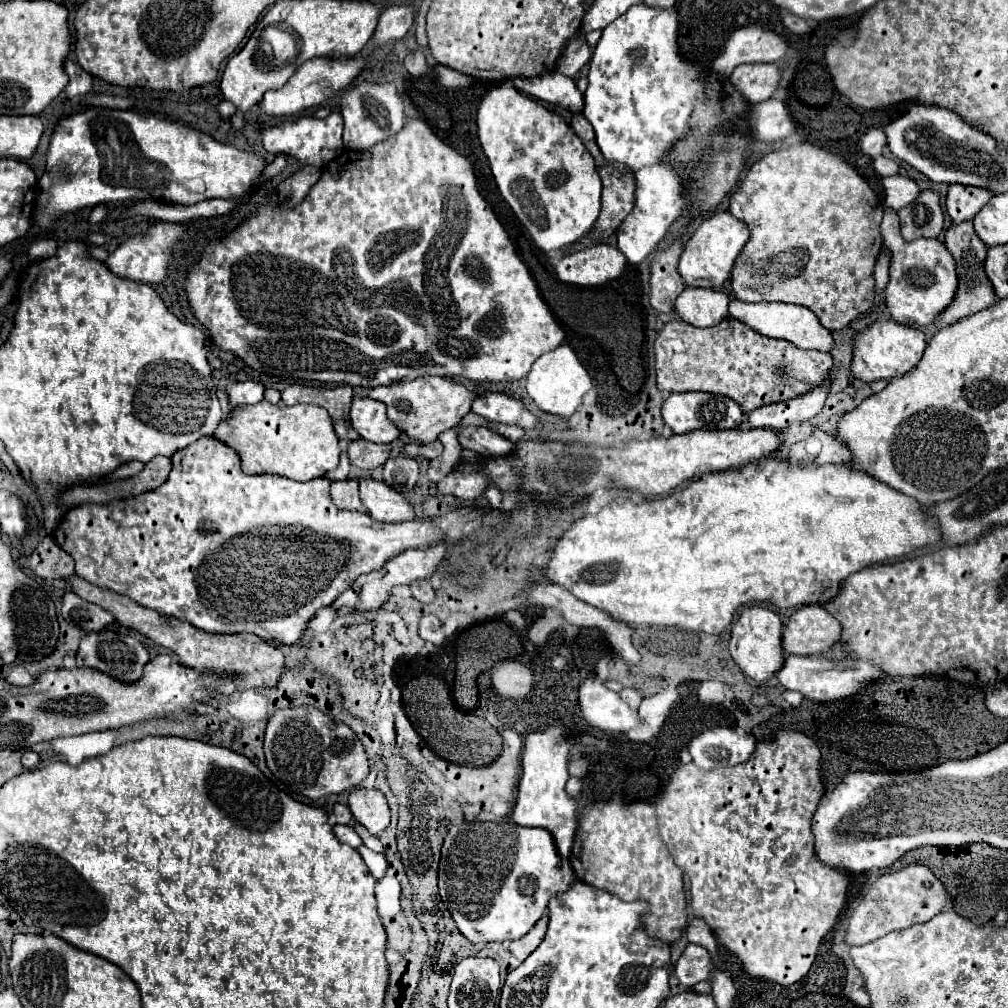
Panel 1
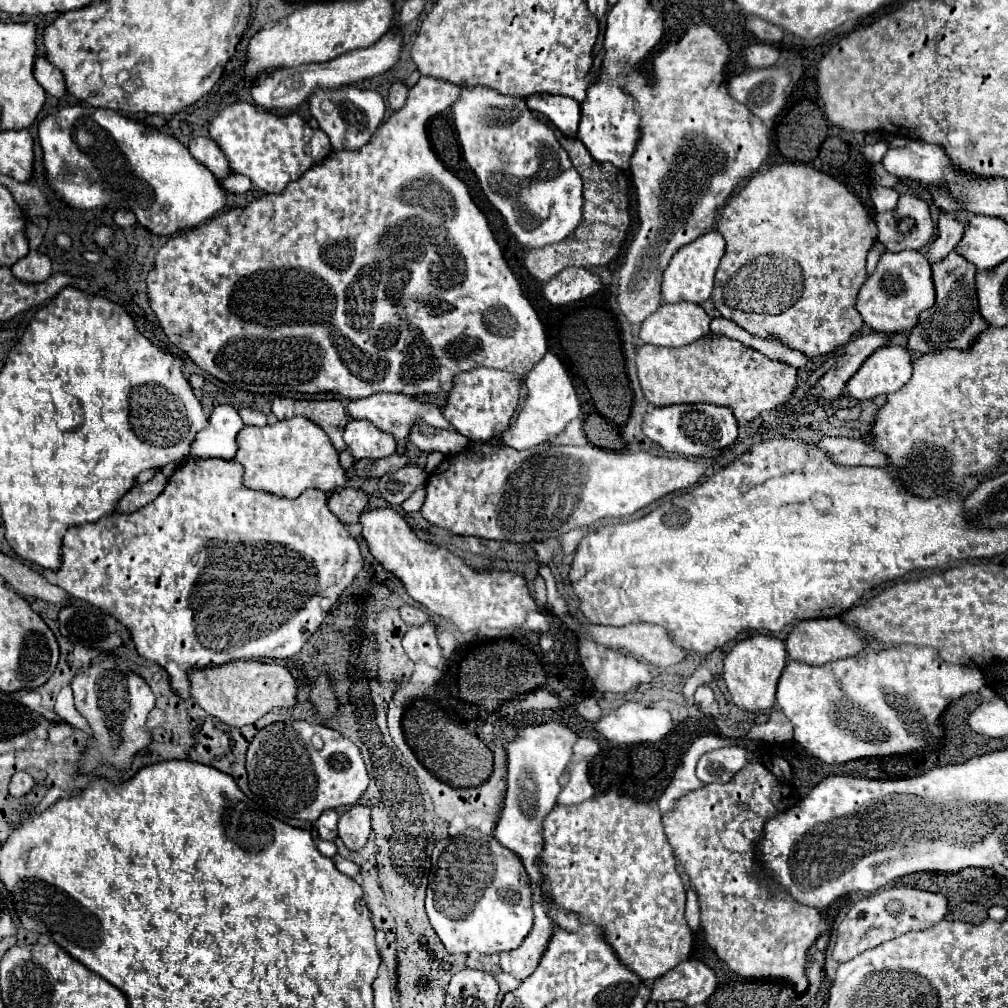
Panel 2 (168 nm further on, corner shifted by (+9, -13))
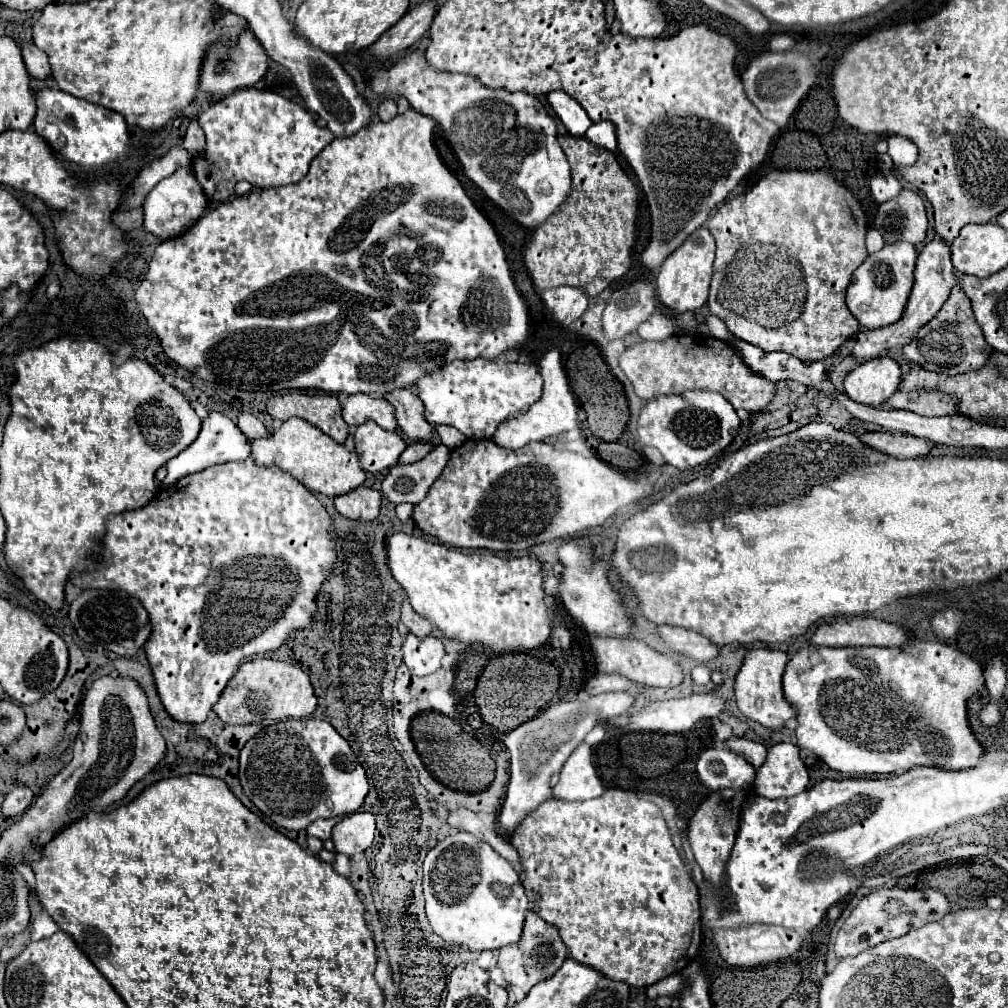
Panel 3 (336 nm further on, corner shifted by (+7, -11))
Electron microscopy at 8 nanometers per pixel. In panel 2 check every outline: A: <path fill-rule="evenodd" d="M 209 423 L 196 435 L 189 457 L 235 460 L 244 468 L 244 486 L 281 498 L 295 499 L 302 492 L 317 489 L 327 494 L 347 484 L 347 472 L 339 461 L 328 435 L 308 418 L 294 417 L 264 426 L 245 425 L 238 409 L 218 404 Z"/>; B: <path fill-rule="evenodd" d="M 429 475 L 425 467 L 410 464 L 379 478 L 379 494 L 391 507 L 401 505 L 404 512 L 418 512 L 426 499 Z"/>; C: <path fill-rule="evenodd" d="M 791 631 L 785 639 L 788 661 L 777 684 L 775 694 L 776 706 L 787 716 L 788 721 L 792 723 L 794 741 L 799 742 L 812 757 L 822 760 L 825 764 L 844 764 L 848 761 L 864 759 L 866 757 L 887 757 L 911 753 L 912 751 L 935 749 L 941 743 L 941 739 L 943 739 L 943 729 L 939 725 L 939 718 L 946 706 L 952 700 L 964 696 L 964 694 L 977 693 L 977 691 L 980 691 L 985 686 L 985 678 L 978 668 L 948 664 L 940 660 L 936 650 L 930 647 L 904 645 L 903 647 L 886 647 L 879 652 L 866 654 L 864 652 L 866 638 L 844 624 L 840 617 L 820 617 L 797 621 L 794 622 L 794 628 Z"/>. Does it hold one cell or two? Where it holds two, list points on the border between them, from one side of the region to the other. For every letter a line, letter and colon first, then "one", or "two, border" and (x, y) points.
A: two, border (244, 424), (236, 434), (236, 450), (233, 458)
B: two, border (425, 483), (422, 483), (400, 504)
C: two, border (863, 652), (827, 661), (821, 665), (811, 665), (794, 659), (788, 659)

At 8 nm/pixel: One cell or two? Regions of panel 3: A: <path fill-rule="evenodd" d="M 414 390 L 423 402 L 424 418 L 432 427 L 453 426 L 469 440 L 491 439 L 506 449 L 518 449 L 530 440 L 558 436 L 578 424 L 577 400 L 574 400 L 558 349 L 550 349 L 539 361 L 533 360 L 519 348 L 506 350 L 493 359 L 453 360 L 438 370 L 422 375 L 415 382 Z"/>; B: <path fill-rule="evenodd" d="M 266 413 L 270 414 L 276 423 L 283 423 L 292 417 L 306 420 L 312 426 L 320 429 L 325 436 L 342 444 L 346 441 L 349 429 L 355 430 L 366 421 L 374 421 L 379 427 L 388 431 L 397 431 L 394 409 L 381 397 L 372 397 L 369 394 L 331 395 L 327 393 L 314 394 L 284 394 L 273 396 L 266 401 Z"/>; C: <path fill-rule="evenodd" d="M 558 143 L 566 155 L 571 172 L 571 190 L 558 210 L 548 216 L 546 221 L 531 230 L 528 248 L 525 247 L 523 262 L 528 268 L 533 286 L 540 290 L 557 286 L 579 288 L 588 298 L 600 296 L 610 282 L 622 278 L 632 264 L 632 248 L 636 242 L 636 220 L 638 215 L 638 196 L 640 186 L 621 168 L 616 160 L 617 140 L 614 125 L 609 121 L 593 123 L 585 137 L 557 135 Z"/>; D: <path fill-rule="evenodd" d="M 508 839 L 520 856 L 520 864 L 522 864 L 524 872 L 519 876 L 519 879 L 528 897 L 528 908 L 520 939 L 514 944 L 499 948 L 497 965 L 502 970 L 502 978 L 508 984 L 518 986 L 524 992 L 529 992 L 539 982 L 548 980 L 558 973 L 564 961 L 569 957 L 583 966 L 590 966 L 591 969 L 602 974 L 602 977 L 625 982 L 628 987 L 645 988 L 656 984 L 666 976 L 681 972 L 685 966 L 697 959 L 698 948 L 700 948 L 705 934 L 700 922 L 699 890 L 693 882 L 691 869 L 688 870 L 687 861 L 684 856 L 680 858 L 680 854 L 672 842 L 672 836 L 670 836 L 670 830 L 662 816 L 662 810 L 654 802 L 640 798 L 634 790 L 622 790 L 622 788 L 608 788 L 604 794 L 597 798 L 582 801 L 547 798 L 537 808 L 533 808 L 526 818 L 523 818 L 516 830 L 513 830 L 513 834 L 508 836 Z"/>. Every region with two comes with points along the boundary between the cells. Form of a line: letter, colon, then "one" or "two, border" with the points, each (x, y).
A: two, border (537, 361), (542, 379), (539, 398), (521, 412), (502, 421), (493, 431), (491, 438)
B: two, border (340, 396), (341, 418), (349, 428)
C: two, border (585, 136), (595, 145), (600, 145), (614, 152)
D: two, border (527, 911), (532, 910), (558, 931), (568, 950), (569, 956)

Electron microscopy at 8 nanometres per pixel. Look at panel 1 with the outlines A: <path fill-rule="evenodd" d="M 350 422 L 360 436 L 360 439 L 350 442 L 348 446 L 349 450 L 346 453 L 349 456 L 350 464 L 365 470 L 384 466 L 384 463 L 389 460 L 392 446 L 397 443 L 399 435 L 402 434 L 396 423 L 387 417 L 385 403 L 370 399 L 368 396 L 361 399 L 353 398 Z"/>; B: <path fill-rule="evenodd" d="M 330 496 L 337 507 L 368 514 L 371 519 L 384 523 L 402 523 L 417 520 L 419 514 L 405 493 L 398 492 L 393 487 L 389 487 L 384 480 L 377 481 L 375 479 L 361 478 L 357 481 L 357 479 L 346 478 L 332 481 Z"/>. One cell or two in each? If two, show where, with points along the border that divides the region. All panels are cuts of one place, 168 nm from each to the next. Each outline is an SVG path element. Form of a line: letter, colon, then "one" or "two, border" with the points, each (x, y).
A: two, border (360, 438), (365, 438), (373, 443), (390, 443), (392, 445)
B: two, border (359, 480), (359, 498), (368, 513)

